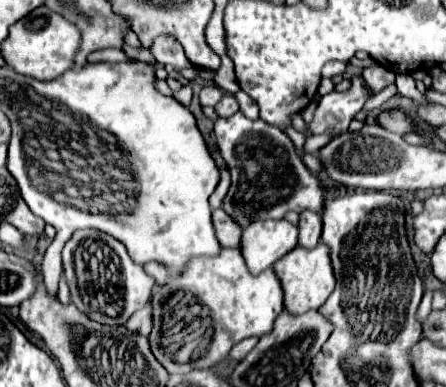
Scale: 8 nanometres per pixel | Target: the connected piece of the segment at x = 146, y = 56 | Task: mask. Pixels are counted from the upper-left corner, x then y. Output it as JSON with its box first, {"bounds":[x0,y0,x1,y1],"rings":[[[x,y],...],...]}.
{"bounds":[124,44,156,64],"rings":[[[124,44],[124,52],[126,52],[128,56],[132,56],[132,58],[138,58],[138,60],[142,60],[142,62],[148,62],[148,64],[156,64],[156,60],[154,60],[152,52],[150,52],[150,50],[146,50],[146,48],[134,50],[134,48],[130,48],[130,46],[126,46],[126,44]]]}

